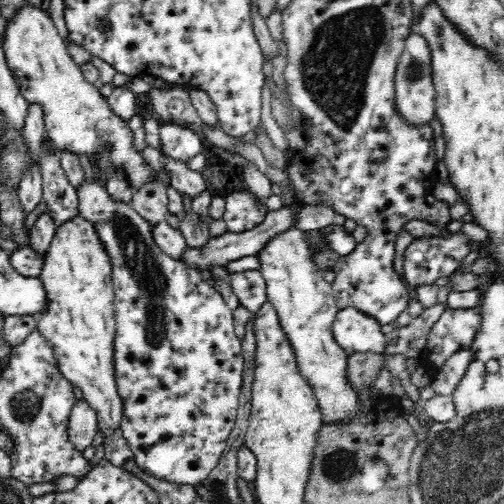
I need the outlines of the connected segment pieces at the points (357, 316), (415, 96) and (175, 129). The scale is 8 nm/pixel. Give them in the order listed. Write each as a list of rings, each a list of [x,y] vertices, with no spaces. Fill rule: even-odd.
[[[354,307],[339,310],[332,333],[337,346],[348,356],[370,351],[388,355],[384,352],[388,335],[382,334],[381,325]]]
[[[412,33],[405,40],[403,52],[395,72],[395,101],[399,112],[415,124],[430,122],[435,114],[435,88],[432,78],[431,50],[427,40],[418,33]]]
[[[172,122],[160,127],[163,152],[176,160],[190,160],[200,154],[204,137],[195,127]]]

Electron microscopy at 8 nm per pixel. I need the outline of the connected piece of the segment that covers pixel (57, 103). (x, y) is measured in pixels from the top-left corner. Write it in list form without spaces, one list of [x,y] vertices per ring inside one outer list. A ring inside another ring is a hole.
[[[25,1],[6,22],[4,56],[21,93],[29,102],[42,105],[48,137],[59,150],[73,150],[79,156],[86,154],[92,168],[107,174],[112,166],[125,166],[134,190],[140,189],[152,176],[148,165],[142,163],[143,155],[133,144],[130,127],[120,121],[99,91],[99,85],[88,82],[81,65],[72,60],[66,43],[59,35],[55,21],[48,9]]]

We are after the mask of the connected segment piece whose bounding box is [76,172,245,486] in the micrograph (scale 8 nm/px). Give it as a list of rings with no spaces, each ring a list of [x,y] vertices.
[[[94,173],[94,178],[85,178],[80,185],[76,186],[78,211],[80,217],[88,218],[88,221],[96,226],[100,240],[104,242],[104,247],[108,250],[108,255],[112,258],[112,280],[115,294],[115,340],[113,344],[113,371],[116,379],[116,390],[122,402],[121,429],[128,441],[129,447],[134,453],[138,466],[146,472],[156,475],[158,478],[177,482],[178,484],[200,484],[208,478],[212,468],[218,465],[223,456],[228,437],[236,422],[236,410],[238,410],[238,396],[243,389],[244,357],[242,354],[242,340],[236,337],[234,331],[232,310],[228,308],[219,291],[213,283],[202,280],[202,276],[196,269],[187,267],[184,263],[167,256],[154,243],[152,238],[152,227],[144,220],[135,209],[132,209],[128,202],[120,201],[120,198],[112,197],[108,193],[106,179],[98,177]]]

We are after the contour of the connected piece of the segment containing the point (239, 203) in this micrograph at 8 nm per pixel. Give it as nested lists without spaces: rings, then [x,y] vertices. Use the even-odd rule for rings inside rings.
[[[238,192],[230,194],[225,199],[225,212],[222,217],[226,229],[230,232],[241,233],[256,228],[265,220],[265,208],[258,207],[253,196]]]

